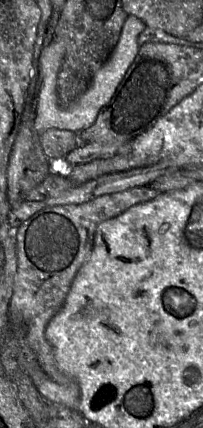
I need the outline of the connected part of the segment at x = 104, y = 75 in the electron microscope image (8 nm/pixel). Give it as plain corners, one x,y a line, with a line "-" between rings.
135,16
127,17
124,26
122,28
119,40
115,48
113,49
111,55
109,56
108,60
95,73
95,75
91,80
91,83
89,84
85,92
82,95
80,95
80,97
69,106
62,106
59,103
57,92
58,75
65,59
66,46
62,40
54,39
54,33
53,33
53,40
50,42
48,46
44,47
38,59
38,68
37,68
38,95
36,96
36,99
34,99
34,111
33,111
33,127
37,132
37,134
40,134
49,129
69,130
78,134
81,131
84,131
85,129
89,128
95,122
99,112
110,102
120,82
122,81
125,73
135,60
140,48
138,45
138,38
140,34
143,32
143,30
145,30
145,28
146,25
144,24
144,22
142,22
137,17

